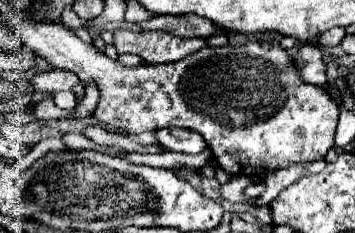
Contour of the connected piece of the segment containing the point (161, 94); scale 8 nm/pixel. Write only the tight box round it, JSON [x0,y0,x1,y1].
[16,23,338,175]

